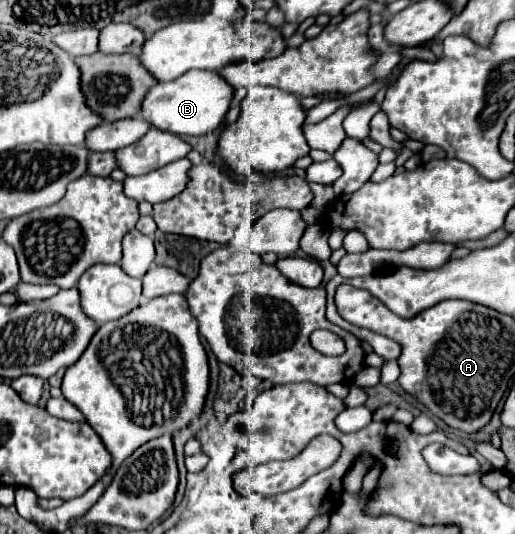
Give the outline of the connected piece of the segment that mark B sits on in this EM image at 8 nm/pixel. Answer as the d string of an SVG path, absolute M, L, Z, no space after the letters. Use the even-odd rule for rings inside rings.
M186 71L184 75L156 83L150 87L146 97L142 99L142 115L144 119L162 131L170 131L176 135L206 135L212 133L222 121L230 107L234 89L222 81L218 73L210 71Z

